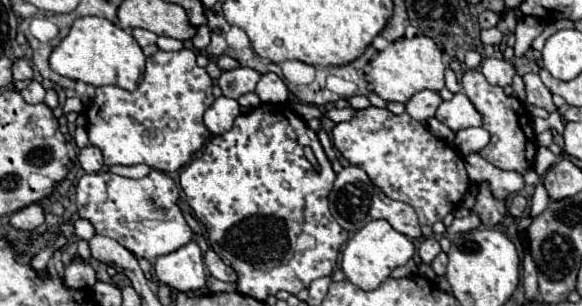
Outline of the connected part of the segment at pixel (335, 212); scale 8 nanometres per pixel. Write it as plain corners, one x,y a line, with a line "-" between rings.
348,165
336,175
336,181
334,181
334,187
332,187
328,199
330,199
332,217
348,233
360,231
366,223
370,223
374,219
386,219
396,231
404,233
410,239
418,239
422,235
420,225
418,225
418,217
416,217
416,211
412,209
412,205
408,205
404,201
388,199
380,189
376,189
376,185
372,185
368,175
356,165

